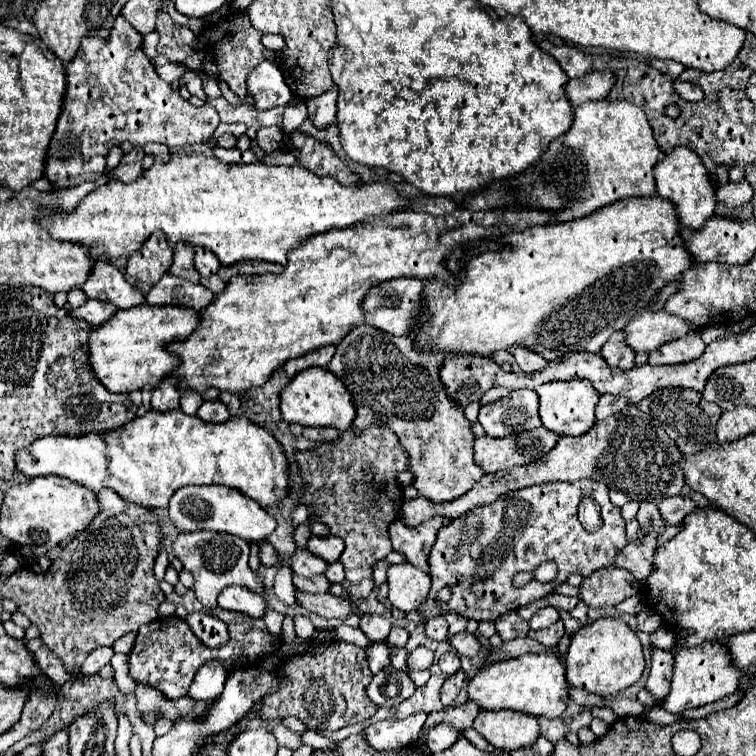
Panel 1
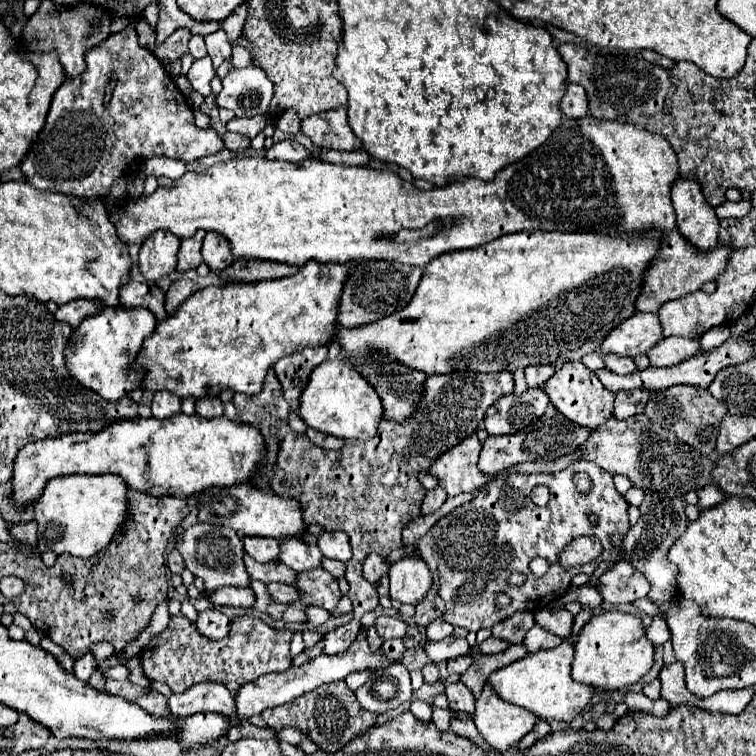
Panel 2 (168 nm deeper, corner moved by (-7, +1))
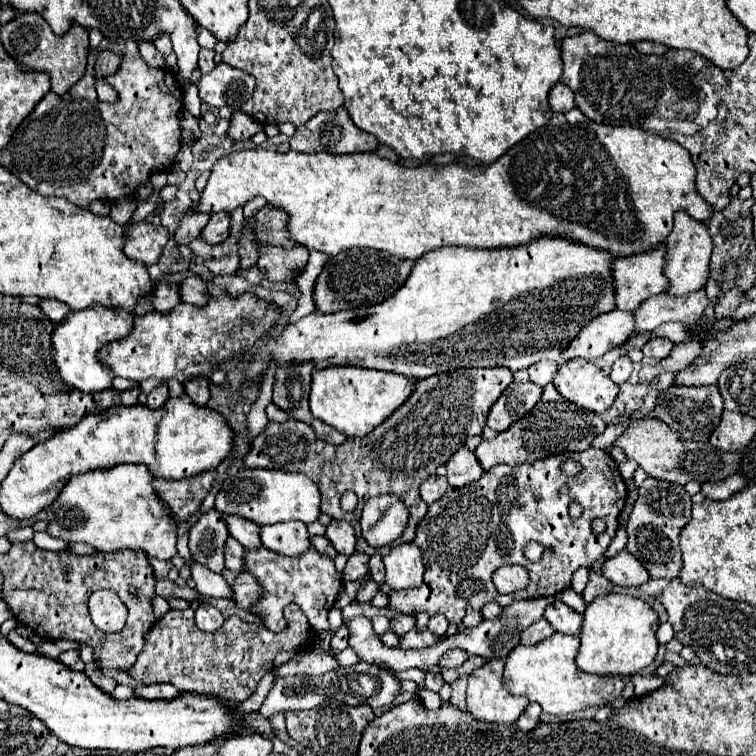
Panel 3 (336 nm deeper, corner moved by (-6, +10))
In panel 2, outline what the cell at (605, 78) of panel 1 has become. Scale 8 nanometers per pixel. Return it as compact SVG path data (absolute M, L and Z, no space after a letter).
M569 85L561 103L559 103L563 115L569 117L569 119L585 117L587 115L587 105L589 105L589 101L587 101L587 95L585 95L581 85Z

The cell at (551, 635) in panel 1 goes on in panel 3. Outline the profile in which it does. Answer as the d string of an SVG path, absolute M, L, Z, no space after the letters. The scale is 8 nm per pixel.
M540 618L538 622L530 624L530 626L522 632L522 642L524 642L524 644L536 644L536 642L552 636L552 632L554 632L554 628L548 624L548 620Z

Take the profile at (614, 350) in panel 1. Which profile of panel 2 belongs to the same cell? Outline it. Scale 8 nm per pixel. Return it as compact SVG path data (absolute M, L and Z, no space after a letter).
M605 355L605 367L617 375L631 375L633 371L637 371L633 359L621 355Z

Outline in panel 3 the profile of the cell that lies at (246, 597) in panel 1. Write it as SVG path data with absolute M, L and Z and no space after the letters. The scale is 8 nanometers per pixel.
M192 566L192 578L196 582L196 590L208 598L232 598L232 586L224 580L222 574L208 570L206 566Z

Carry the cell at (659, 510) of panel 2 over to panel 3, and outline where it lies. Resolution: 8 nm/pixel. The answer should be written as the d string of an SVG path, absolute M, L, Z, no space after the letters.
M646 478L638 488L638 500L626 524L628 544L626 550L634 554L650 572L652 578L678 578L680 572L680 530L690 522L690 494L684 486L670 484L656 478Z

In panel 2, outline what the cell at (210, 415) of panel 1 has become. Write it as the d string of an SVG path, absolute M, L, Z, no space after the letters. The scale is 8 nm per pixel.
M207 395L205 399L195 401L195 411L197 411L197 415L207 417L207 419L219 417L219 415L223 415L223 403L221 403L219 397L209 397Z

